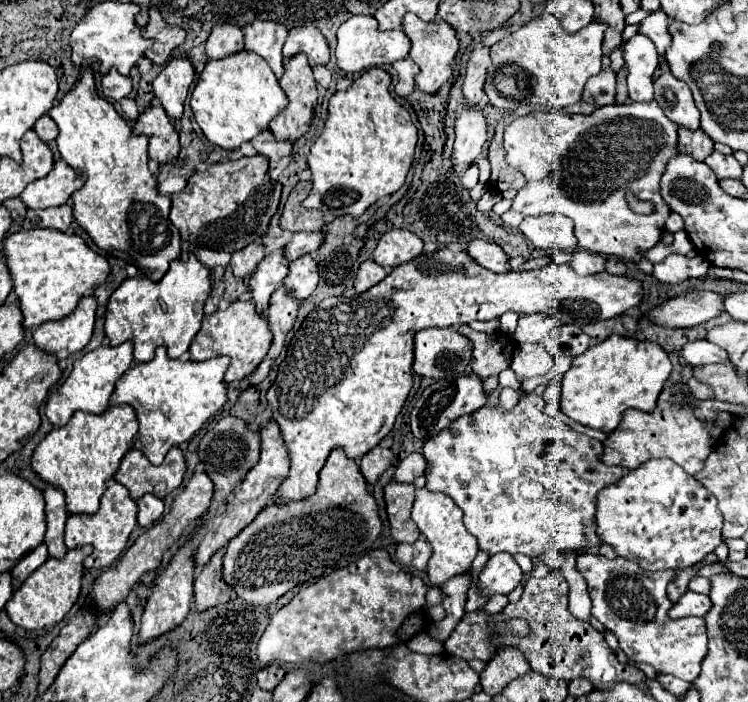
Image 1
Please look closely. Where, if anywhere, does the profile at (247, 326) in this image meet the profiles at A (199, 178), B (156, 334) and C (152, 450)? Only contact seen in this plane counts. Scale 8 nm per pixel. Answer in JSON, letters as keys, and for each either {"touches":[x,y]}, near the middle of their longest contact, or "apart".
{"A":"apart","B":{"touches":[196,333]},"C":{"touches":[216,357]}}

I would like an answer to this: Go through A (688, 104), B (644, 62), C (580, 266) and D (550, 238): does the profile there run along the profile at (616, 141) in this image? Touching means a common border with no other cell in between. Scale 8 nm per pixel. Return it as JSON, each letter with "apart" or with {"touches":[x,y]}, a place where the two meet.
{"A":{"touches":[664,113]},"B":{"touches":[641,101]},"C":{"touches":[592,251]},"D":{"touches":[573,227]}}

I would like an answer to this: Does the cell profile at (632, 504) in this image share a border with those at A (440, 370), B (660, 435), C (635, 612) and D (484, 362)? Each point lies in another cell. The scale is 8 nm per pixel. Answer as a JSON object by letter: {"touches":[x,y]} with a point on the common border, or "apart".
{"A":"apart","B":{"touches":[669,459]},"C":{"touches":[643,566]},"D":"apart"}

